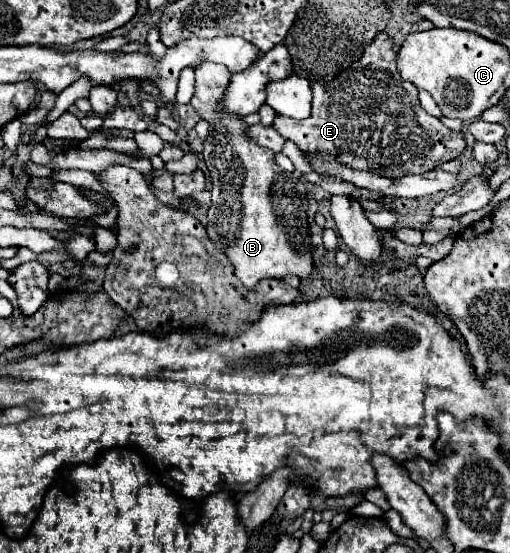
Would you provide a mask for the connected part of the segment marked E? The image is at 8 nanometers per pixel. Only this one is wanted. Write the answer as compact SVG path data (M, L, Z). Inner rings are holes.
M380 32L370 44L364 46L362 58L352 62L348 68L342 68L342 72L338 72L334 80L322 80L322 76L320 80L310 80L314 92L310 118L294 120L288 116L276 116L274 130L280 132L280 136L296 142L298 148L306 154L332 156L338 158L338 162L342 162L348 168L376 172L386 178L424 174L442 162L454 160L466 146L462 136L456 136L438 118L430 116L420 106L418 88L412 82L402 80L400 72L396 70L396 56L398 50L394 46L394 40L386 32Z

